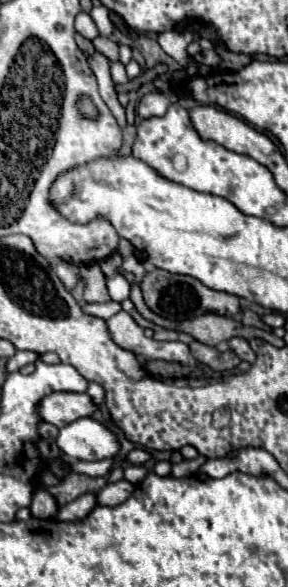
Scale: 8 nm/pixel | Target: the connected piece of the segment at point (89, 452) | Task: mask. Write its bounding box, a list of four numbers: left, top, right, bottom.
[57,417,119,461]

